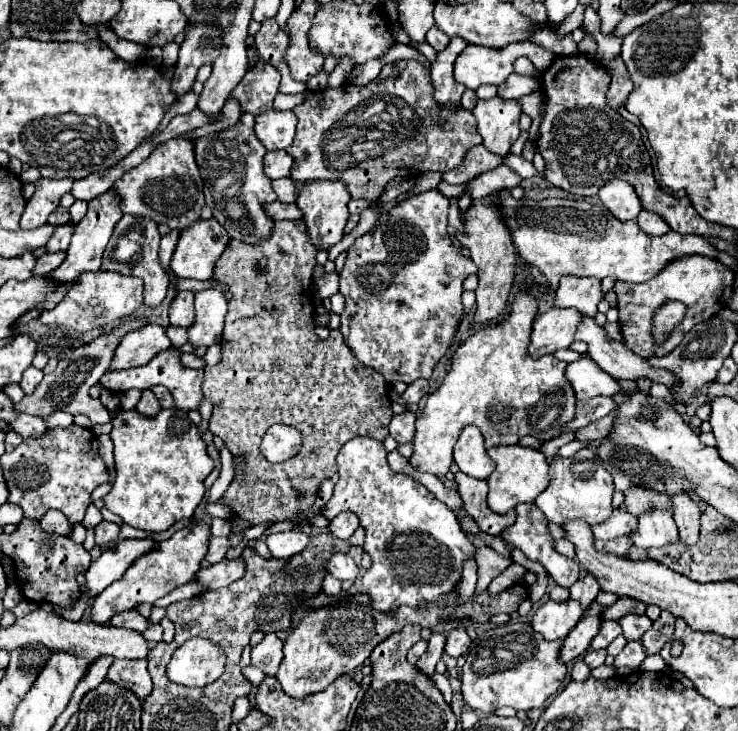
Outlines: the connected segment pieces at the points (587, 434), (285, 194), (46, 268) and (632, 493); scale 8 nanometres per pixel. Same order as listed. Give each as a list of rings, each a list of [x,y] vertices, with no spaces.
[[[610,411],[606,417],[590,423],[590,425],[584,427],[584,429],[578,429],[576,439],[582,439],[582,441],[596,441],[596,439],[598,439],[598,441],[600,441],[600,439],[608,437],[610,431],[612,431],[612,425],[614,425],[614,417],[616,417],[614,411]]]
[[[276,179],[272,181],[272,189],[276,191],[278,199],[284,201],[284,203],[292,203],[294,201],[294,185],[292,185],[292,179]]]
[[[56,251],[56,253],[44,253],[34,269],[34,275],[48,275],[50,271],[54,271],[56,267],[60,267],[66,259],[66,251]]]
[[[634,487],[634,489],[626,491],[624,497],[626,497],[626,501],[624,501],[626,509],[636,517],[650,509],[672,509],[672,501],[668,499],[668,495],[658,493],[654,489]]]

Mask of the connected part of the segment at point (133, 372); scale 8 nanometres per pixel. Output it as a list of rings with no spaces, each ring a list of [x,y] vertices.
[[[166,349],[162,353],[158,353],[148,365],[142,365],[142,367],[134,367],[134,369],[124,369],[124,371],[106,371],[106,375],[100,379],[102,387],[114,391],[114,393],[124,393],[128,389],[150,389],[152,383],[160,383],[164,385],[174,401],[176,401],[176,407],[178,409],[184,409],[184,411],[192,411],[192,409],[198,409],[198,403],[202,399],[202,379],[204,379],[204,371],[202,369],[190,369],[190,367],[184,367],[182,361],[180,361],[180,351],[178,349]]]

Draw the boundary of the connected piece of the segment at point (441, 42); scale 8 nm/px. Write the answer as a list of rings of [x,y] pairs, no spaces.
[[[436,25],[426,33],[426,43],[430,43],[436,51],[442,51],[448,45],[448,41],[450,41],[450,37],[444,35]]]

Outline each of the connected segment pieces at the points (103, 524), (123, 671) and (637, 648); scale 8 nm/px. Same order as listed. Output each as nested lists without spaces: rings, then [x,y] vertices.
[[[100,521],[96,525],[96,543],[108,543],[108,541],[116,539],[118,533],[120,533],[120,525],[108,523],[108,521]]]
[[[116,659],[108,669],[106,681],[132,691],[142,703],[152,691],[148,663],[142,659]]]
[[[630,641],[624,647],[624,651],[616,657],[614,667],[632,667],[632,669],[638,669],[644,659],[646,659],[646,651],[644,651],[642,641]]]

